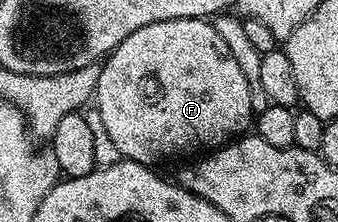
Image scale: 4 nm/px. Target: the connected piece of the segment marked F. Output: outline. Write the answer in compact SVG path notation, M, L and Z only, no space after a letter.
M180 18L168 22L152 22L132 34L128 34L128 38L124 38L124 42L120 42L120 46L116 46L99 67L98 85L92 100L96 105L96 111L100 114L100 122L104 122L104 130L108 130L108 135L112 137L112 143L116 145L119 157L124 160L135 160L137 164L147 166L158 166L161 160L170 160L173 156L191 155L190 157L193 157L195 155L193 152L197 148L217 150L222 145L230 143L231 140L241 137L249 129L246 128L249 124L251 127L256 116L256 113L252 110L252 94L248 90L248 78L244 78L244 70L240 70L236 58L232 58L232 50L228 50L224 38L220 38L220 34L216 34L213 23L206 18L196 20Z

